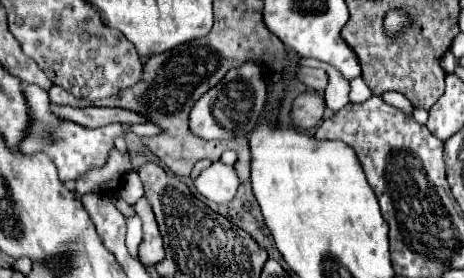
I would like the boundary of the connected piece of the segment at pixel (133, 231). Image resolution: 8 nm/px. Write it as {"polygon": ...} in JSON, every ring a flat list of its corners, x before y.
{"polygon":[[132,215,132,217,126,217,126,223,128,223,128,235,126,235,126,245,130,249,130,253,136,257,136,251,138,251,138,245,142,241,142,221,138,215]]}

